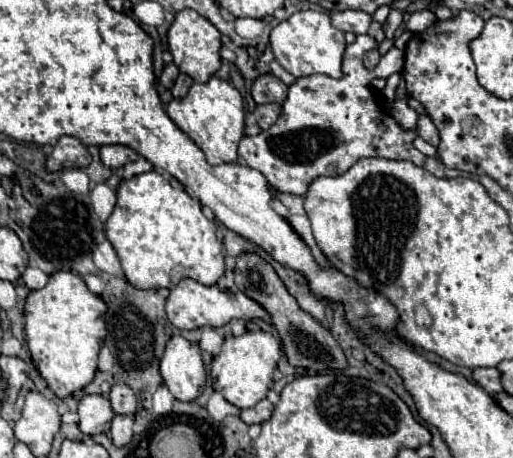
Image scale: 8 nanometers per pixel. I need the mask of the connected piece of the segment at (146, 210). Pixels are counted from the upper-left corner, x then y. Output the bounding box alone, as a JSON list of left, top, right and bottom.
[104,170,224,288]

